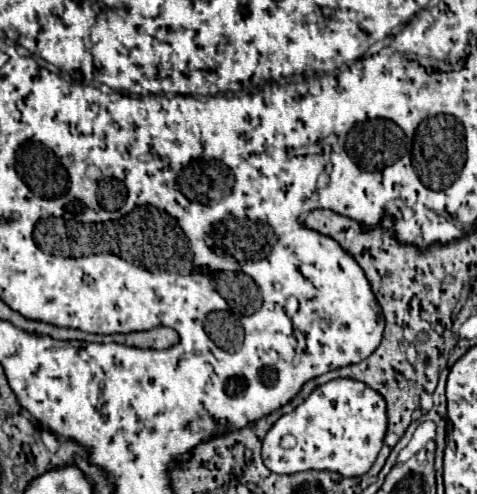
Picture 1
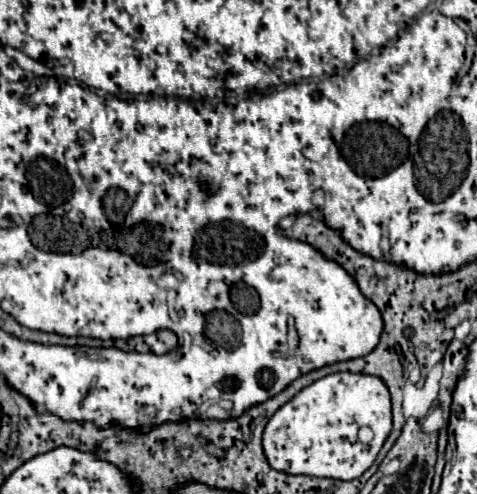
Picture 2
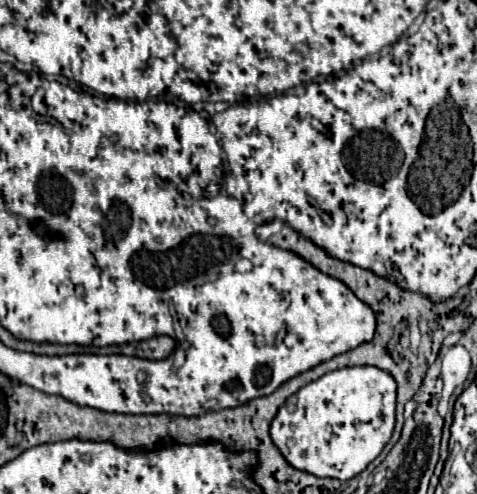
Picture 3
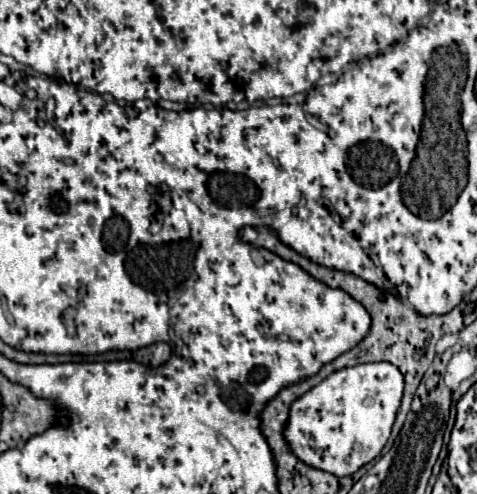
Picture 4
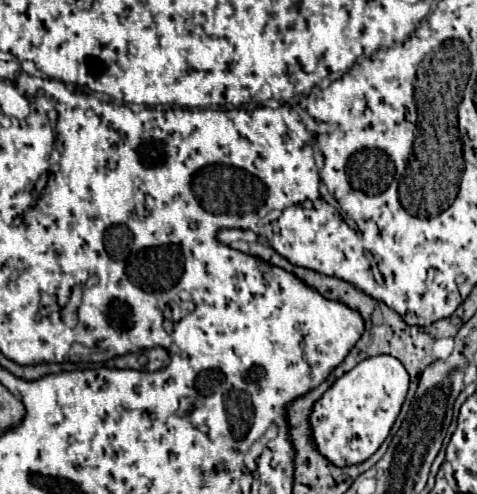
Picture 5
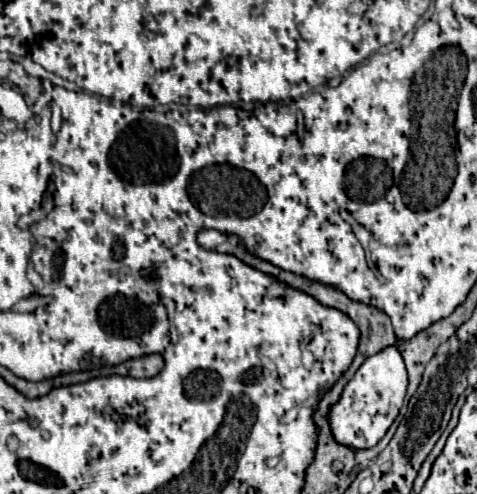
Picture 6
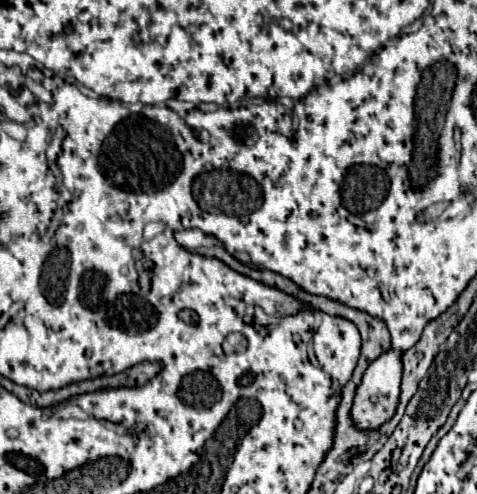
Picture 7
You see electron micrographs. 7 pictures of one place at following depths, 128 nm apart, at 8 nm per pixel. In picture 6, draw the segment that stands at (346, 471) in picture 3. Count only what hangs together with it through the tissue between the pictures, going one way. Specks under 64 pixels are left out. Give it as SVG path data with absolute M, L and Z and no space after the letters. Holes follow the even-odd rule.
M388 346L376 356L366 358L366 362L358 368L354 378L344 388L340 402L334 404L330 410L334 438L350 448L376 446L384 438L384 434L388 432L388 428L392 426L402 408L406 386L406 366L396 346Z

